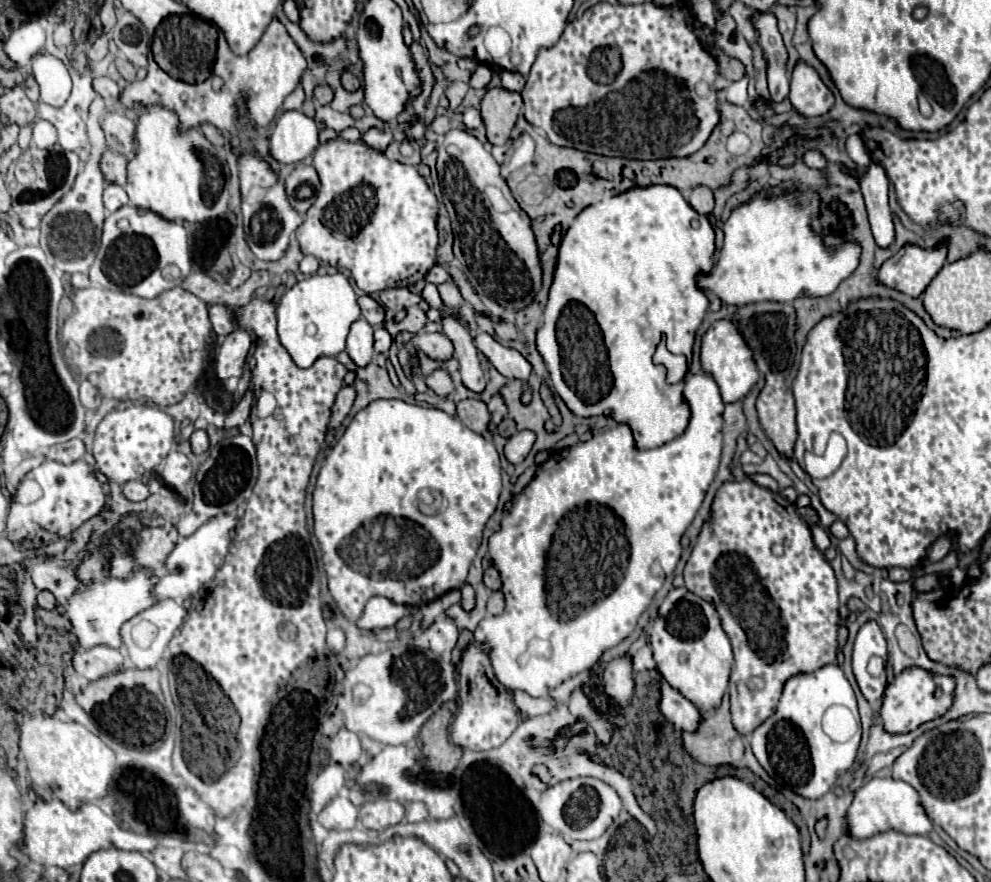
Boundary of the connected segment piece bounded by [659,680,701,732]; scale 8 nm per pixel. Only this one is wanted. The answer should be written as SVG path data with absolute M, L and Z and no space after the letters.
M665 680L661 682L661 702L659 708L663 716L675 724L675 728L693 732L701 720L699 710L695 704L691 704L679 690L669 686Z

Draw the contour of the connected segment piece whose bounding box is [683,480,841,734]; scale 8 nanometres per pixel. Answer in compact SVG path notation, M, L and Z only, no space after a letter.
M727 480L719 486L715 500L711 504L711 512L709 518L705 520L699 536L697 536L697 544L691 552L691 558L687 560L685 566L685 586L701 596L703 600L707 600L709 604L715 606L715 610L721 616L721 626L727 632L731 644L733 644L733 654L735 654L735 666L731 670L731 678L729 678L729 694L731 694L731 716L733 716L733 726L739 730L739 734L749 734L753 732L753 728L757 728L757 724L761 724L761 720L769 718L773 714L773 708L777 706L777 696L781 696L781 684L785 684L785 680L797 672L813 672L825 664L831 664L835 660L835 650L837 650L837 630L841 624L839 618L839 600L837 600L837 582L835 582L835 574L831 570L831 564L823 558L823 552L817 550L817 546L813 544L811 538L811 530L807 520L799 514L797 506L791 504L787 498L783 498L781 492L771 492L751 480Z

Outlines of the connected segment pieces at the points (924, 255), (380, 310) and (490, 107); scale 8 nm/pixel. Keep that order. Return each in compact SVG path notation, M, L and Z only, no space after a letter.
M909 244L879 268L879 284L895 288L911 298L919 298L945 264L945 254L947 250L943 246L923 250Z
M361 296L359 306L361 306L361 312L363 312L363 318L371 326L383 326L385 324L385 308L379 302L375 302L369 296Z
M503 86L487 90L481 100L481 116L491 144L505 144L509 140L509 132L517 122L521 106L523 100L519 92L511 92Z

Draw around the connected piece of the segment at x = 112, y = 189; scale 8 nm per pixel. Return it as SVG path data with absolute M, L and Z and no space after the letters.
M109 184L103 192L103 204L109 212L115 212L117 208L129 204L129 198L127 198L127 192L121 188L121 186L115 186L115 184Z

